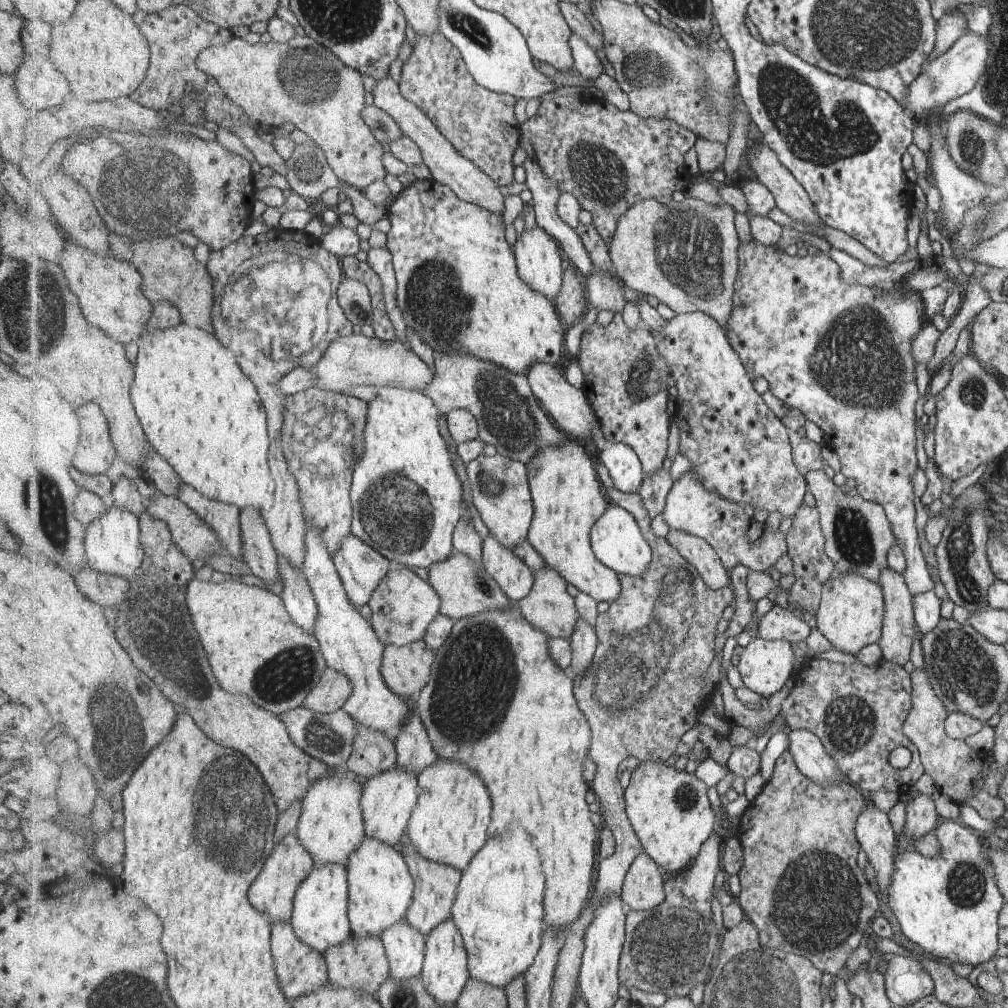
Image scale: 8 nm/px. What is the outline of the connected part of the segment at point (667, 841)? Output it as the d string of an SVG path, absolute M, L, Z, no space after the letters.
M665 761L642 762L633 772L631 784L626 790L626 811L641 841L643 853L653 858L667 876L691 867L702 846L716 832L715 823L720 814L713 810L707 789L707 784L701 782L695 774L687 772L686 768L677 770L674 765L665 764Z

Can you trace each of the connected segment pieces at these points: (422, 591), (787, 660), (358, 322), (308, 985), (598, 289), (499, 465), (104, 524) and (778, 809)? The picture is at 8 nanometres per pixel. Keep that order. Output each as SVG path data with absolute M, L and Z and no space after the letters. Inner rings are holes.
M411 567L393 568L372 592L370 622L380 639L388 645L407 646L423 641L429 625L440 613L440 595L432 583L423 580Z
M758 636L743 648L743 651L735 663L743 680L743 684L751 691L760 694L766 701L774 694L777 694L785 684L791 680L795 669L795 652L793 645L786 640L768 641Z
M345 276L340 288L337 289L337 294L347 318L356 329L367 324L373 326L372 296L364 282Z
M289 921L276 922L272 925L272 953L276 962L276 973L280 980L281 990L291 1003L300 996L315 992L329 984L328 962L321 951L302 941L293 923Z
M579 223L576 231L591 255L594 267L587 276L588 300L590 307L598 310L609 309L614 314L626 307L626 284L618 274L610 255L610 246L593 224Z
M497 452L494 456L487 456L481 453L479 458L465 464L468 480L471 484L473 502L481 514L480 518L484 521L490 534L495 535L505 546L514 548L528 536L530 526L535 514L535 507L528 479L528 467L524 462L513 460L504 454Z
M111 505L95 520L91 521L87 528L87 554L91 567L99 573L119 575L127 580L134 580L139 573L139 566L143 564L143 544L139 540L141 528L139 528L140 517L129 512L127 508Z
M789 749L779 757L771 780L741 815L737 832L743 845L744 864L739 874L741 892L736 901L745 918L756 924L761 945L811 958L811 952L835 948L845 942L849 934L851 948L857 948L861 938L868 936L869 925L877 910L877 898L857 862L862 846L856 835L856 824L869 805L861 788L848 779L821 788L799 770ZM841 790L849 792L849 798L843 804Z

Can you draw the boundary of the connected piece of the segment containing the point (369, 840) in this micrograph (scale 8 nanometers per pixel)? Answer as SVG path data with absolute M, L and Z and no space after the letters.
M367 835L362 845L349 855L347 867L350 894L348 911L354 936L366 937L373 934L381 936L386 928L406 918L407 911L414 899L416 882L399 848Z

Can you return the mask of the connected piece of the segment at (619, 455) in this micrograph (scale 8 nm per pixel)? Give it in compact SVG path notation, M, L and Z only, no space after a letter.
M607 443L600 460L609 470L614 487L624 493L638 492L647 475L637 451L625 443Z

